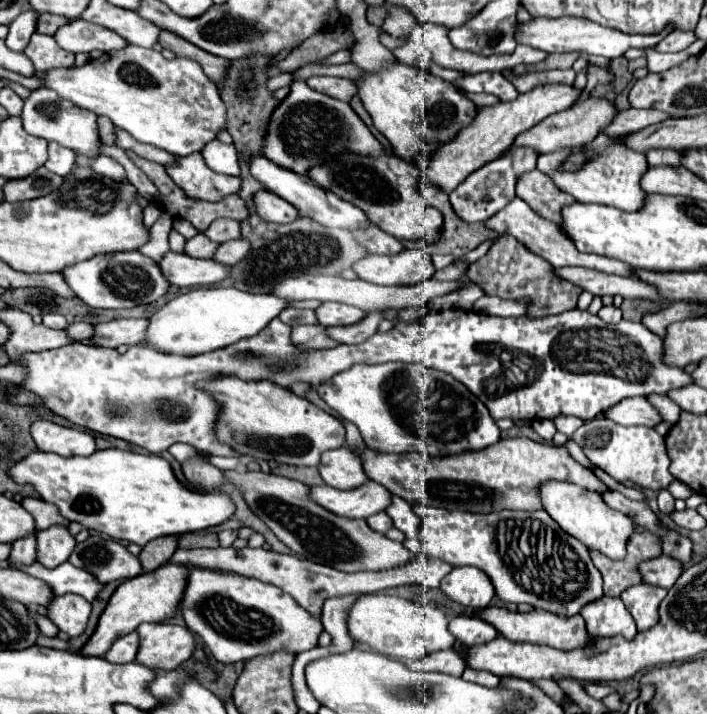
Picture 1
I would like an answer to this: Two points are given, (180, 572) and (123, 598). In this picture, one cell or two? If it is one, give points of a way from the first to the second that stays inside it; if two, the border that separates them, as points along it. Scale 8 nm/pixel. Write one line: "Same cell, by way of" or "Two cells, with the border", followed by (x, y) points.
Same cell, by way of (141, 592)

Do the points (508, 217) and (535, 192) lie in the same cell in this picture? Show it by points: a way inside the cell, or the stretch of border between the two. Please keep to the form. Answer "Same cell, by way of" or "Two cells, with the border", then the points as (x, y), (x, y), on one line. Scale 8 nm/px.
Two cells, with the border (516, 196), (528, 203), (540, 217), (559, 224)

